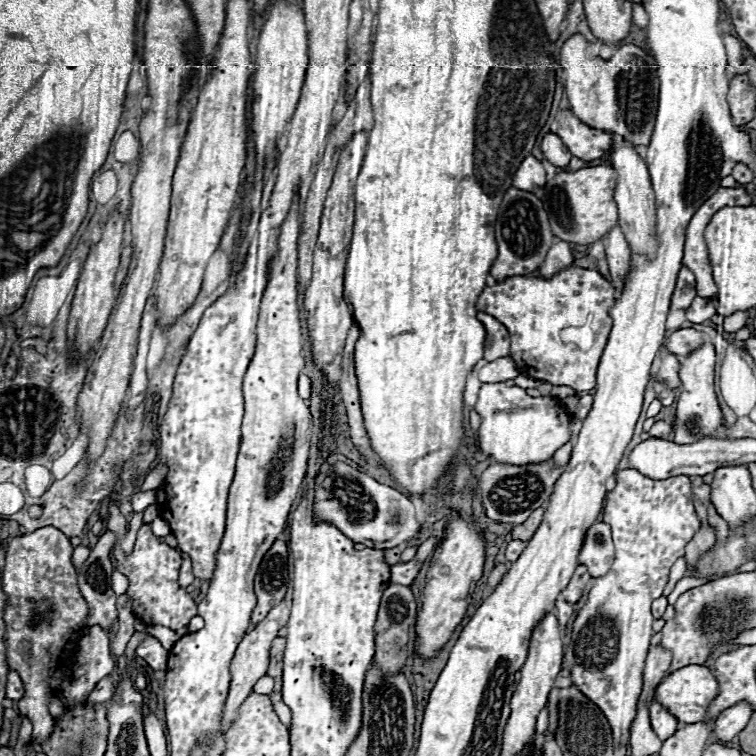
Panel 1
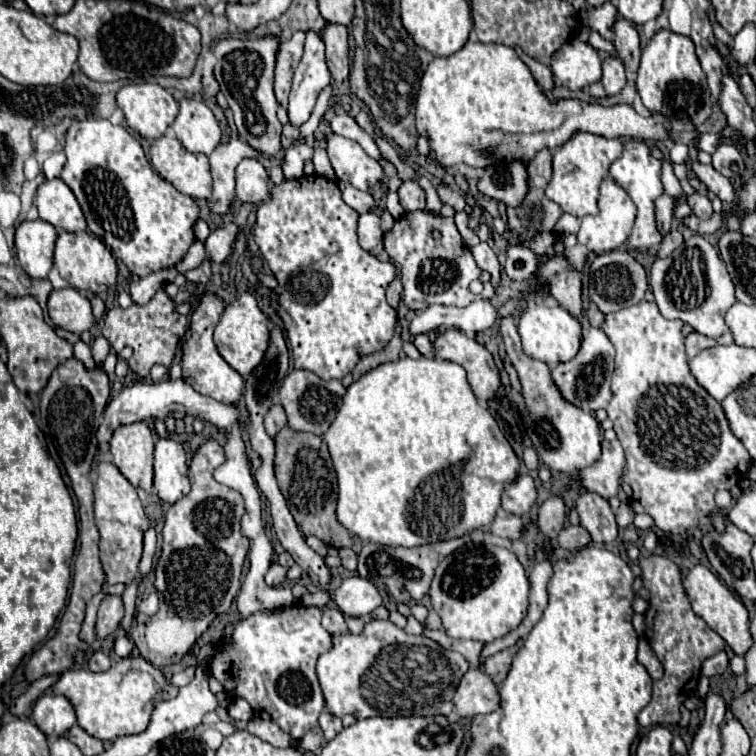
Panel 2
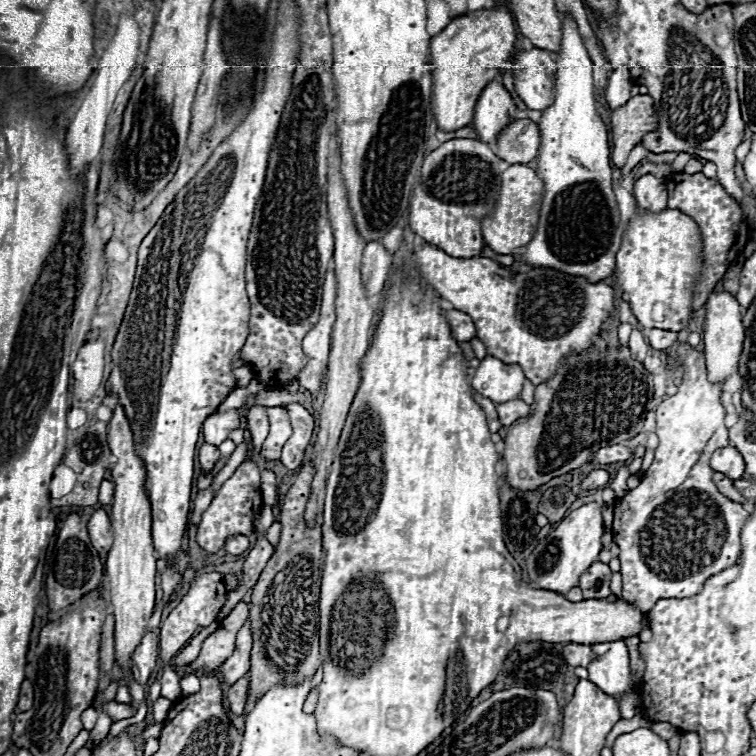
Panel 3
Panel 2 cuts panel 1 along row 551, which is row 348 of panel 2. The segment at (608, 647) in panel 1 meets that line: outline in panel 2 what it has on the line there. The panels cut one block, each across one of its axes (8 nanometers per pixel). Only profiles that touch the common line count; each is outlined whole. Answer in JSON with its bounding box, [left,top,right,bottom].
[602,300,750,534]

